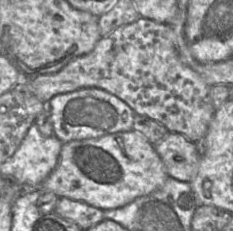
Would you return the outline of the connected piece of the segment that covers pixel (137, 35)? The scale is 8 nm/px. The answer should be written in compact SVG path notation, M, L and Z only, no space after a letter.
M143 17L100 37L89 53L71 60L59 71L22 80L41 102L81 88L102 89L126 103L136 115L153 119L194 143L205 136L215 112L210 101L211 86L180 60L170 25Z

